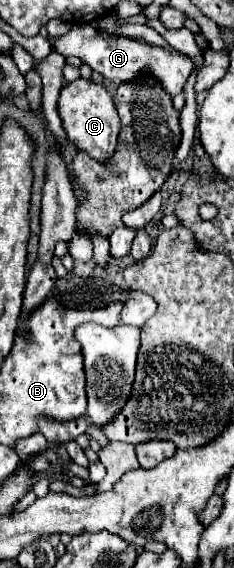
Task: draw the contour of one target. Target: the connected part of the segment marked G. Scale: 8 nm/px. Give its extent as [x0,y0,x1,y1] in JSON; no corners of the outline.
[52,24,194,96]

